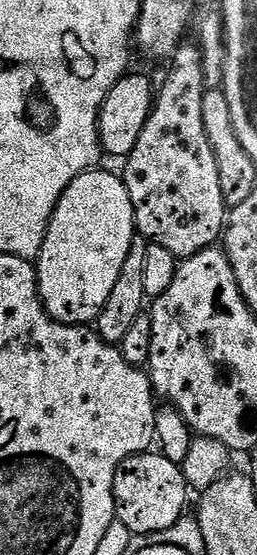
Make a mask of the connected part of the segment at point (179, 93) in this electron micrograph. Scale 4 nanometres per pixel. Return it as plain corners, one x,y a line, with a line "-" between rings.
183,44
179,46
169,66
170,75
167,76
166,83
160,86
160,89
157,91
154,100
154,110
148,116
148,124
144,124
144,132
140,132
140,140
136,140
136,148
132,148
132,152
125,159
126,174
124,173
124,181
128,188
128,196
132,200
134,225
137,233
145,238
147,243
155,242
156,244
160,244
160,248
168,248
168,252
172,252
180,260
185,260
202,250
211,249
217,243
214,241
217,238
219,241
223,237
228,221
228,207
224,200
224,192
220,184
220,168
216,164
216,152
212,152
212,144
208,142
208,132
204,132
204,96
208,89
208,79
206,76
206,66
202,63
201,49
197,45
189,46
189,44

